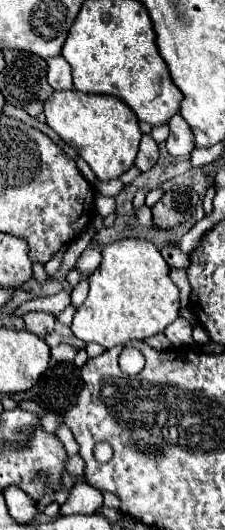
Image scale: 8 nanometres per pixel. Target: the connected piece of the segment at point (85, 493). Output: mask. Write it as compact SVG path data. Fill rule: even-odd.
M76 482L68 500L62 504L60 514L76 514L76 512L100 512L102 508L102 494L94 486L86 482Z

